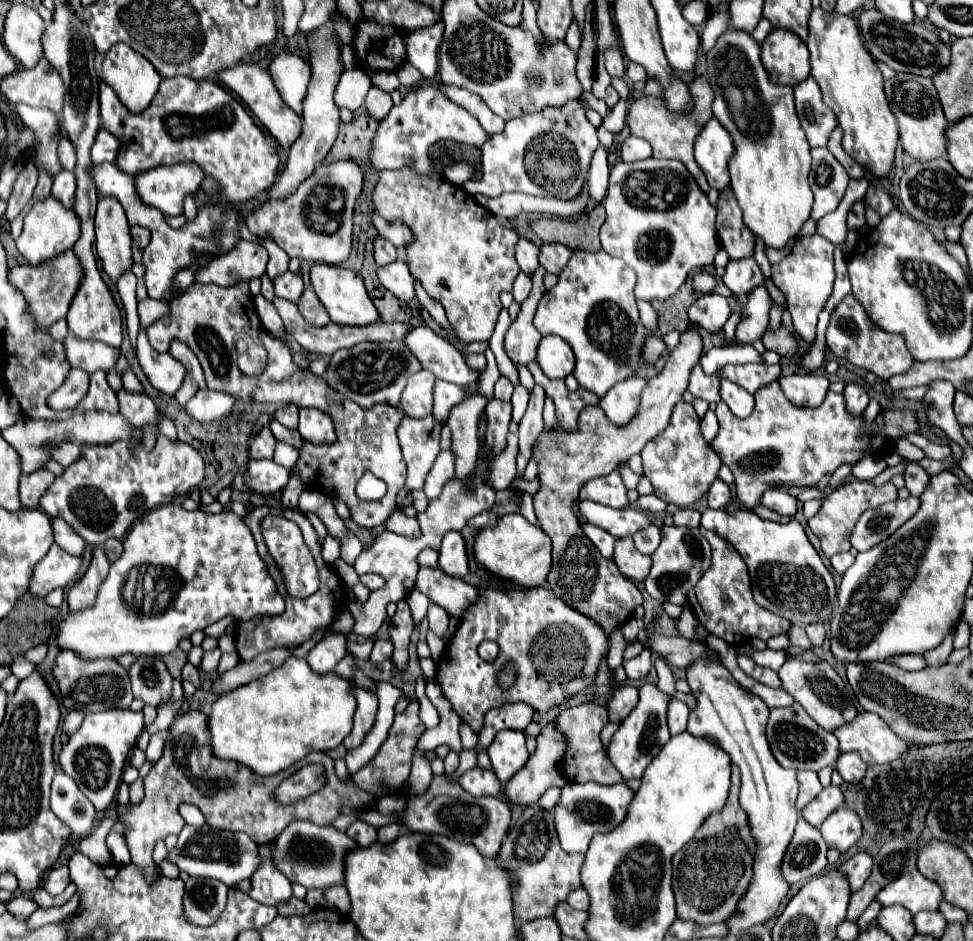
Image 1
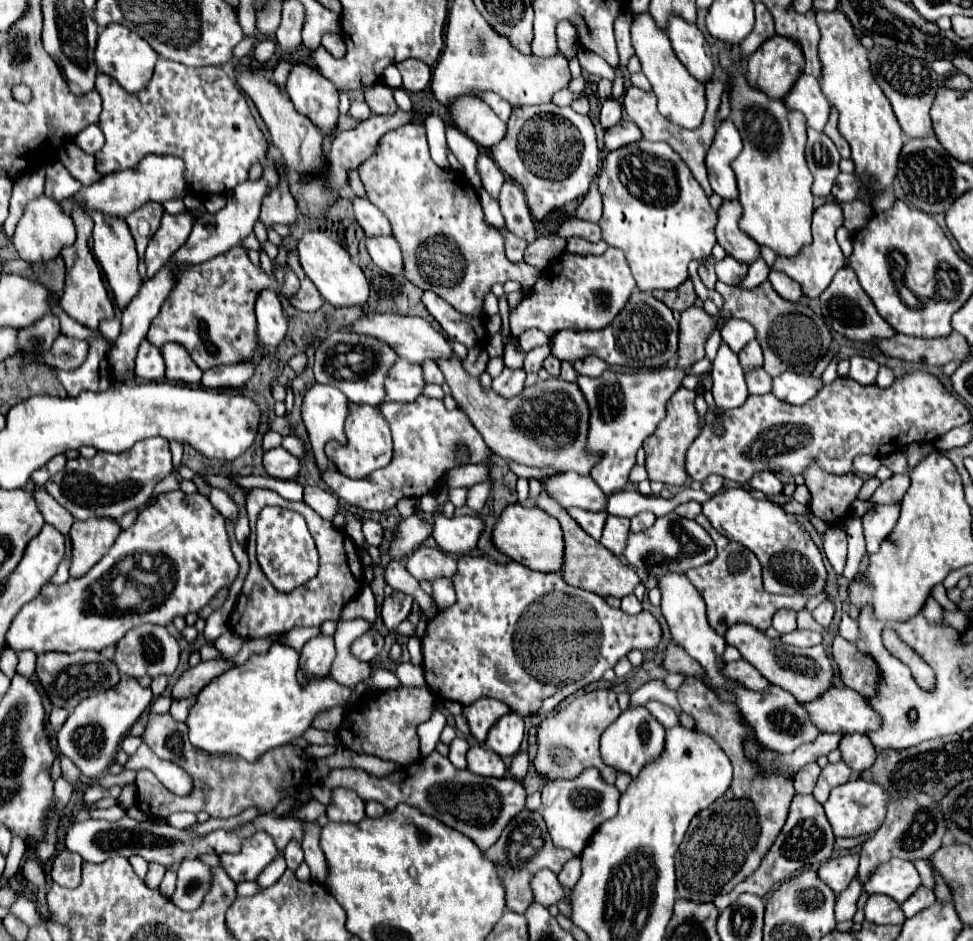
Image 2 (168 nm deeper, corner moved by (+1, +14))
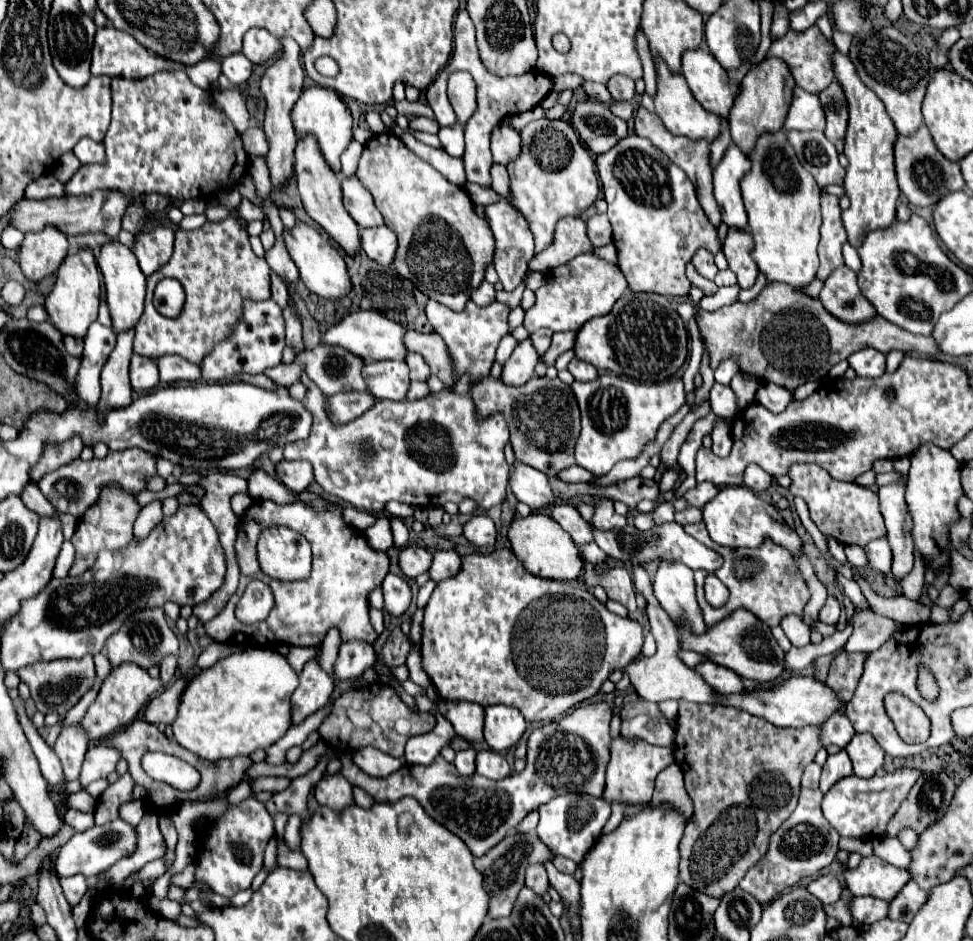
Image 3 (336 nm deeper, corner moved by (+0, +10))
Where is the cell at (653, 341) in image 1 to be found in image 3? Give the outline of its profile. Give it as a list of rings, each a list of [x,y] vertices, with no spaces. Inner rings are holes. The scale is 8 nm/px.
[[[627,290],[613,306],[613,310],[607,316],[593,318],[581,326],[575,338],[575,356],[583,362],[591,362],[597,370],[611,370],[619,376],[627,376],[639,382],[661,382],[671,378],[685,362],[687,358],[687,330],[683,320],[679,318],[675,304],[659,294],[635,294]]]

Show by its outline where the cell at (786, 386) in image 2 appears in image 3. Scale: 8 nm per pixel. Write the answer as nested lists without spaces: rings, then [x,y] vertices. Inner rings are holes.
[[[761,382],[755,394],[755,400],[763,404],[767,410],[777,414],[777,412],[783,412],[793,402],[793,392],[783,386],[775,386],[773,382]]]

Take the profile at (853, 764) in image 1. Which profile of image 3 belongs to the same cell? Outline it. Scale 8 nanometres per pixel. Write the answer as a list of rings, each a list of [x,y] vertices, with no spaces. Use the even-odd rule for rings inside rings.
[[[855,734],[855,738],[845,746],[845,750],[859,778],[871,778],[883,766],[885,752],[871,734]]]

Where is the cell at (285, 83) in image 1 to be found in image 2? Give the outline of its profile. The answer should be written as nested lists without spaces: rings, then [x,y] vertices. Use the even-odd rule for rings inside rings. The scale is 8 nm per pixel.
[[[296,64],[294,66],[294,74],[290,74],[288,78],[288,84],[286,84],[286,92],[294,104],[294,108],[312,120],[312,124],[318,126],[318,130],[324,134],[324,136],[332,136],[332,132],[336,130],[336,124],[338,124],[338,88],[322,78],[314,68],[310,66],[302,66],[302,64]]]

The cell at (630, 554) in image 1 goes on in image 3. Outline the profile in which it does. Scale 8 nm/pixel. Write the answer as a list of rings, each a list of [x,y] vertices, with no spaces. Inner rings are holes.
[[[601,500],[595,506],[595,516],[593,516],[593,524],[599,526],[599,530],[615,530],[619,526],[627,526],[627,518],[619,516],[613,510],[613,502],[611,500]]]

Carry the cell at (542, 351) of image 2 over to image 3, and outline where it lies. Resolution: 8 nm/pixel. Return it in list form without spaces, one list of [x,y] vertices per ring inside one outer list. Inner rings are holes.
[[[559,332],[559,334],[553,334],[553,342],[551,342],[547,354],[543,354],[539,360],[541,360],[545,366],[553,366],[555,360],[557,360],[557,356],[563,354],[565,350],[569,350],[569,348],[573,346],[575,334],[577,334],[577,332]]]

